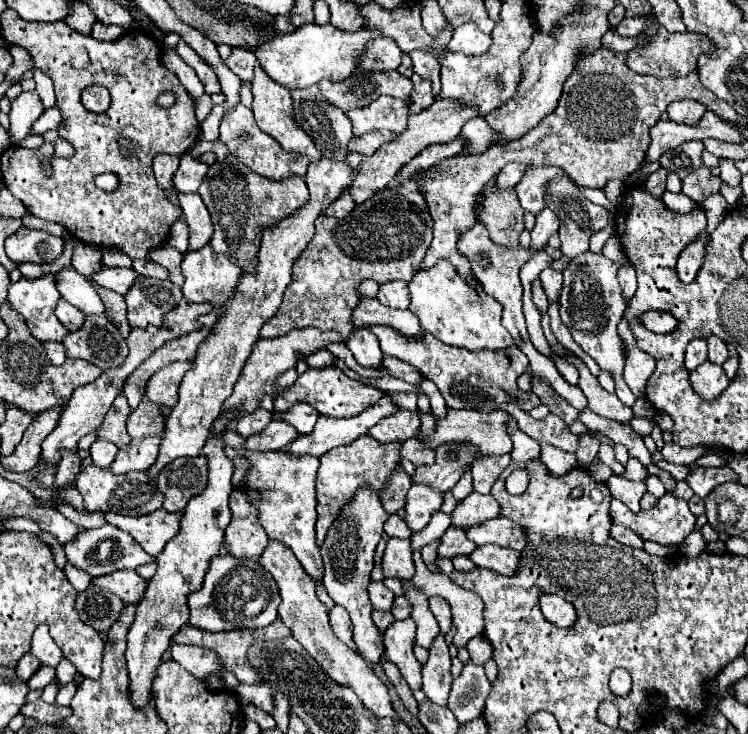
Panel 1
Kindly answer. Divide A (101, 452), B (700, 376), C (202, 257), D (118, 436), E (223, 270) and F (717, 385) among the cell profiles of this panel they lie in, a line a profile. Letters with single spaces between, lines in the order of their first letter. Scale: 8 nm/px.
A
B F
C E
D

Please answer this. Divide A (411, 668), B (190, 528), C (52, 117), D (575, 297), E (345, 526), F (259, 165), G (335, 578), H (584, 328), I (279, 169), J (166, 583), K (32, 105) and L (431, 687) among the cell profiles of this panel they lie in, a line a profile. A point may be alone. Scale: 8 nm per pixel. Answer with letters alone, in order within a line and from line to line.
A
B J
C
D H
E G
F I
K
L

